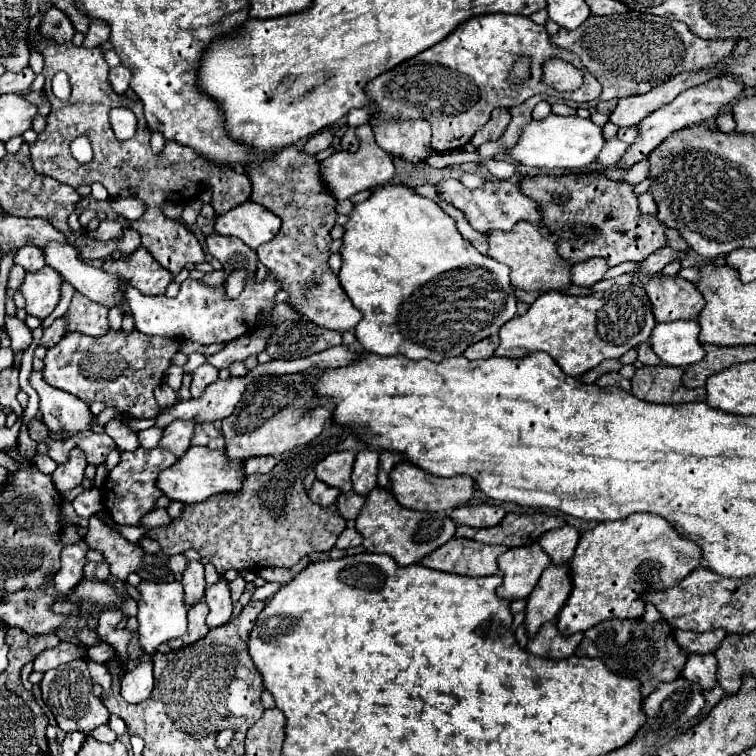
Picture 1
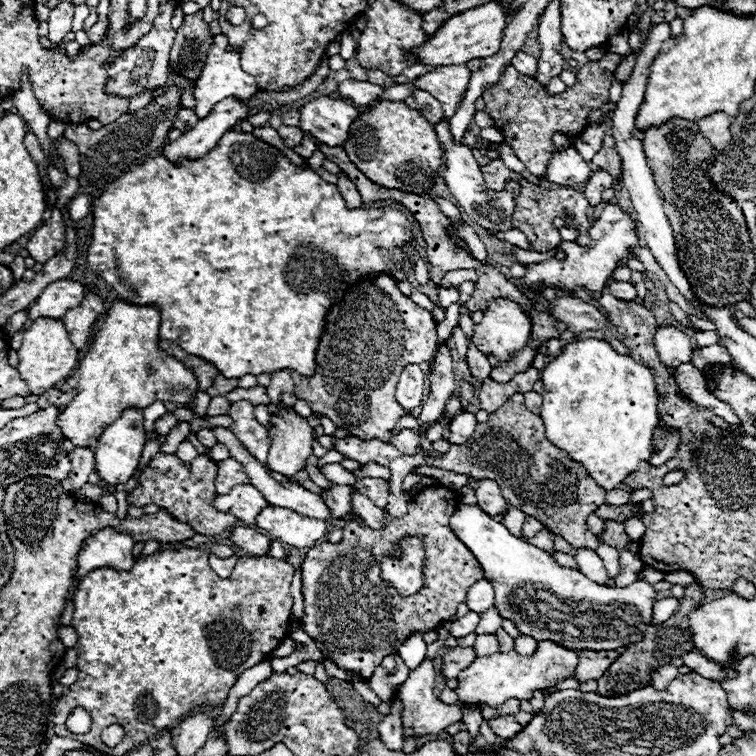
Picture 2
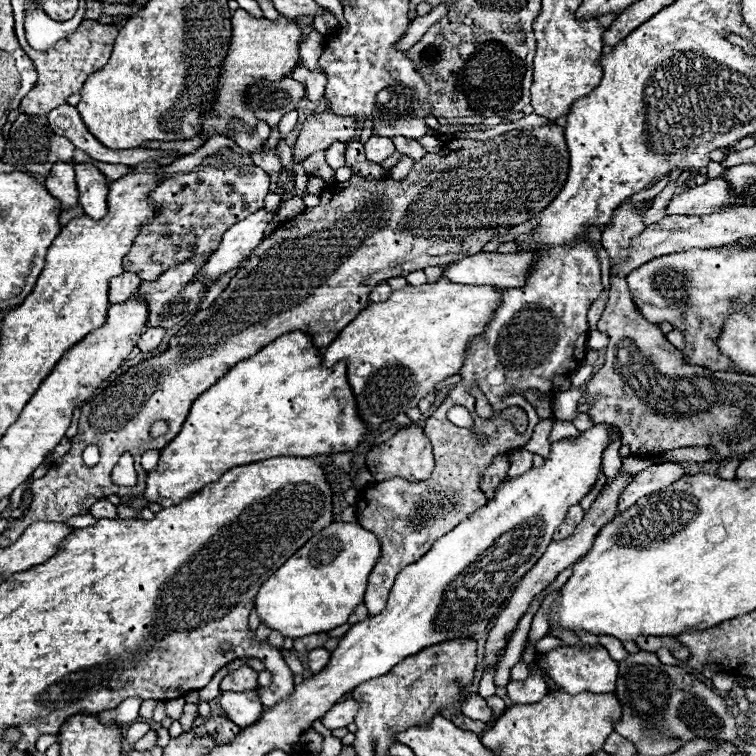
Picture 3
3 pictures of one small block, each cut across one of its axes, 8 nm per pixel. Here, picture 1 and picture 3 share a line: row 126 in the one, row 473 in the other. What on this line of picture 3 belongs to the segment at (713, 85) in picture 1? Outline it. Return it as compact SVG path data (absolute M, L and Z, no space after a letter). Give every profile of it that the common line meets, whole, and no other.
M664 462L664 464L648 466L646 470L636 474L632 484L628 484L628 488L624 488L624 492L620 494L616 516L620 512L628 510L632 504L636 504L638 498L648 496L650 492L656 492L658 488L672 484L674 480L678 480L684 474L686 474L686 470L680 464L674 464L674 462Z

